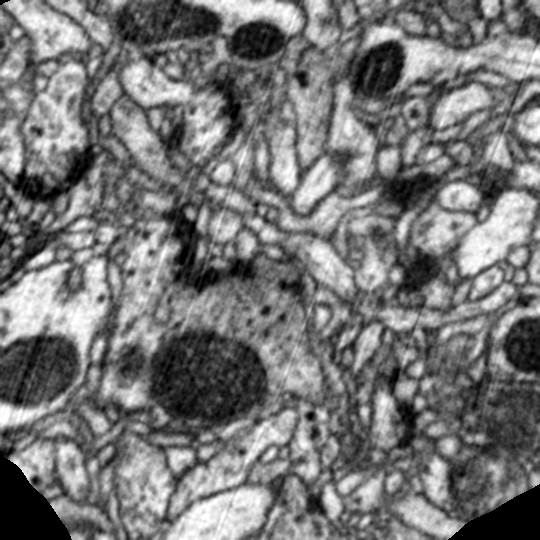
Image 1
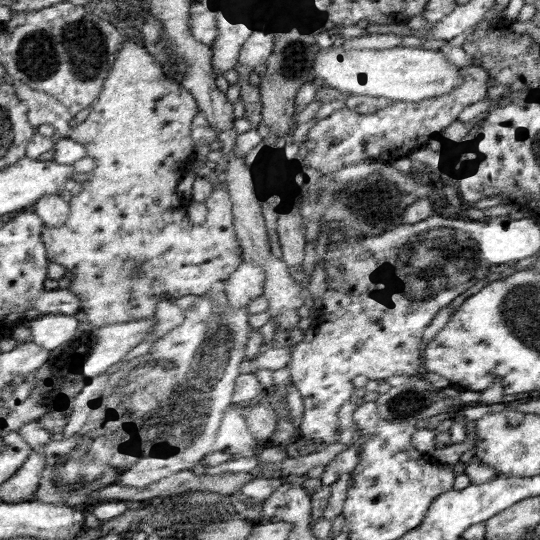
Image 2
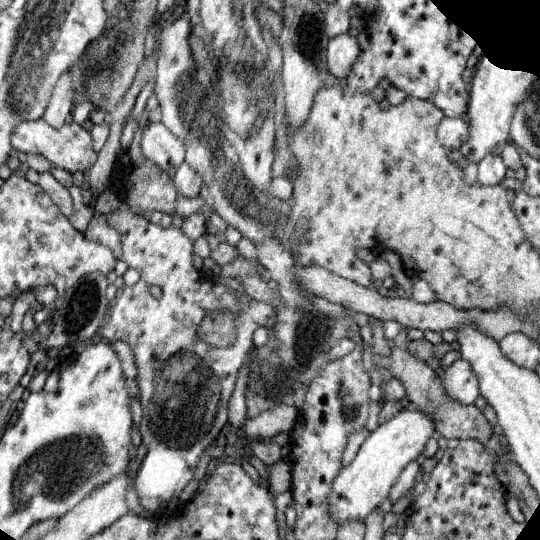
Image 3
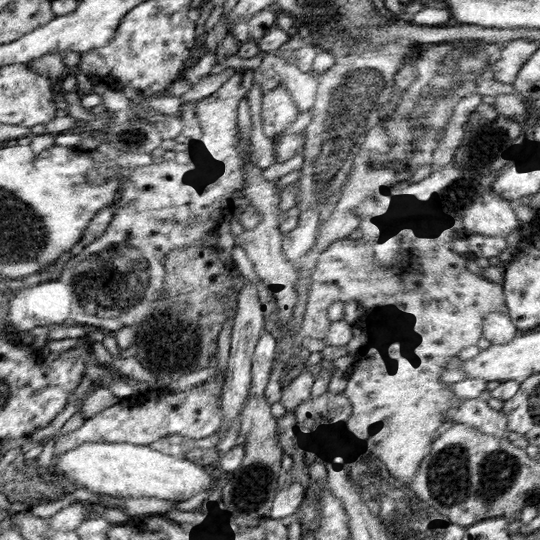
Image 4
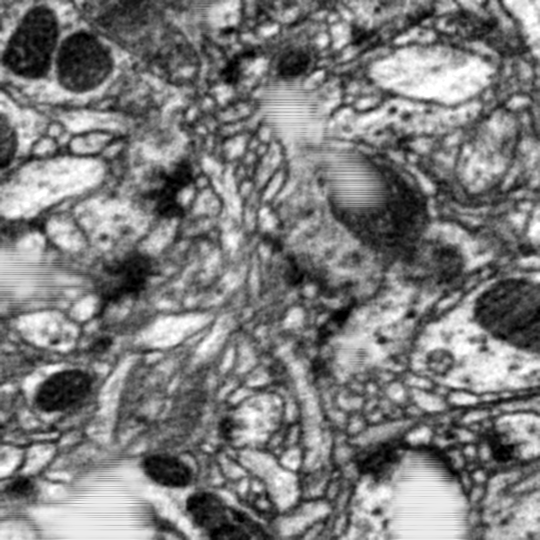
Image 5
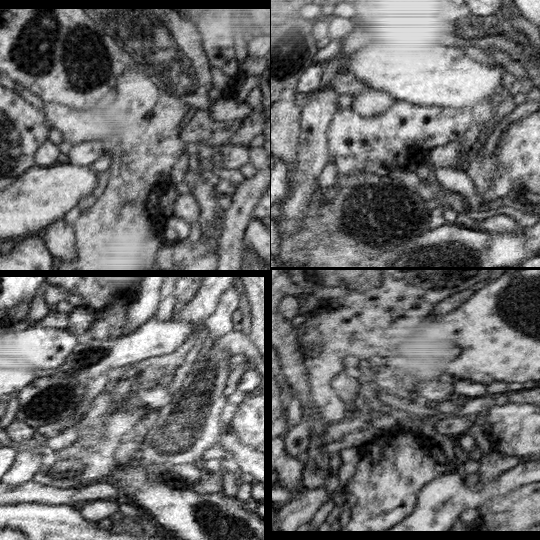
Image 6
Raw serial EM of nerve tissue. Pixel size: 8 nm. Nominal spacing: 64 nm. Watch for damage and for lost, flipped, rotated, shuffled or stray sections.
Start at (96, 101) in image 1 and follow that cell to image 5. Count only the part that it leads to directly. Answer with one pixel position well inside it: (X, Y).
(290, 527)

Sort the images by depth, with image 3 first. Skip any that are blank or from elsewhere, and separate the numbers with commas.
3, 2, 4, 6, 5, 1

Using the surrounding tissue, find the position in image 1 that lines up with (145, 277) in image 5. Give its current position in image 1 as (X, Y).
(383, 199)

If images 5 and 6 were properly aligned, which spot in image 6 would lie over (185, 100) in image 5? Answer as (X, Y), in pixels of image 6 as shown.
(178, 112)

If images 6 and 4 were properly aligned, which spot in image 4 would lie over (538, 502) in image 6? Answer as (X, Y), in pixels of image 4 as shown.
(0, 24)

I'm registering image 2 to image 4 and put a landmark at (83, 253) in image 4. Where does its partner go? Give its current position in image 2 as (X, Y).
(460, 288)

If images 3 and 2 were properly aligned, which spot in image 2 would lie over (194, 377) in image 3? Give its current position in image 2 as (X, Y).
(413, 267)

